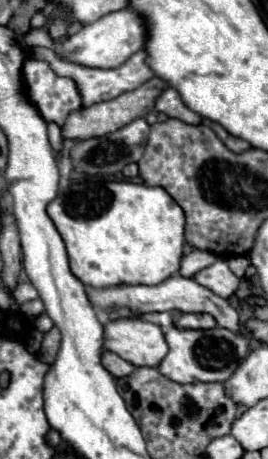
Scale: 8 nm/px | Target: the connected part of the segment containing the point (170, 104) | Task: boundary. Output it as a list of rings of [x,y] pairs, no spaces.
[[[168,87],[156,101],[156,111],[160,113],[166,113],[168,117],[174,117],[174,119],[180,119],[188,125],[200,125],[202,123],[202,117],[198,113],[194,113],[192,109],[188,109],[184,105],[184,101],[180,99],[180,93],[172,87]]]

